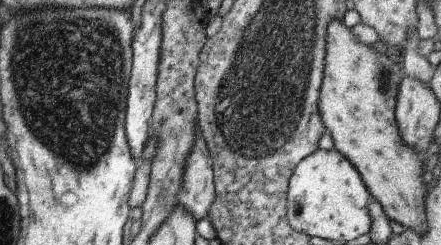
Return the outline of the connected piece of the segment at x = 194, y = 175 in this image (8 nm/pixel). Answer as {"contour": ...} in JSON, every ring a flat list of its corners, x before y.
{"contour":[[196,129,194,133,189,156,185,158,184,180,182,180,182,189,179,194,180,205,185,206,189,210,195,223,199,219,207,216,209,204,213,201,215,195,213,187,213,166,211,164,209,150,205,145,205,140,198,129]]}

